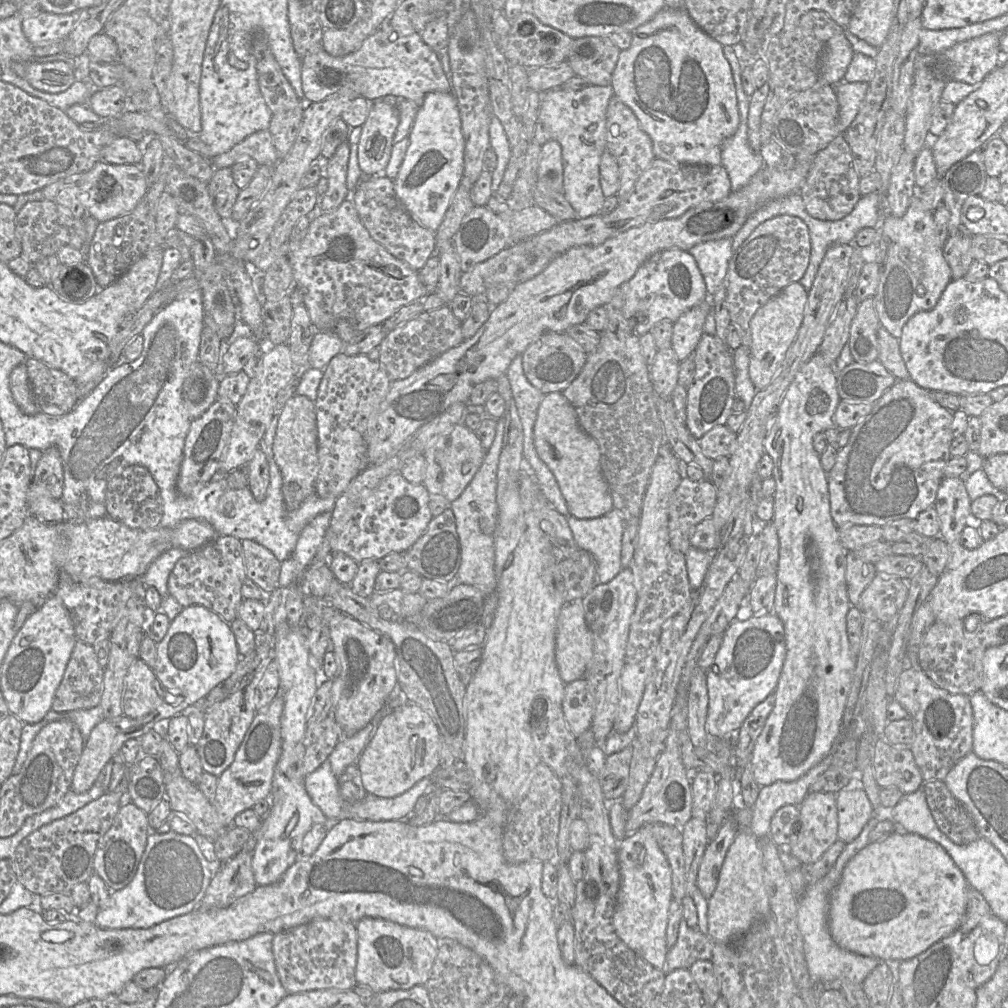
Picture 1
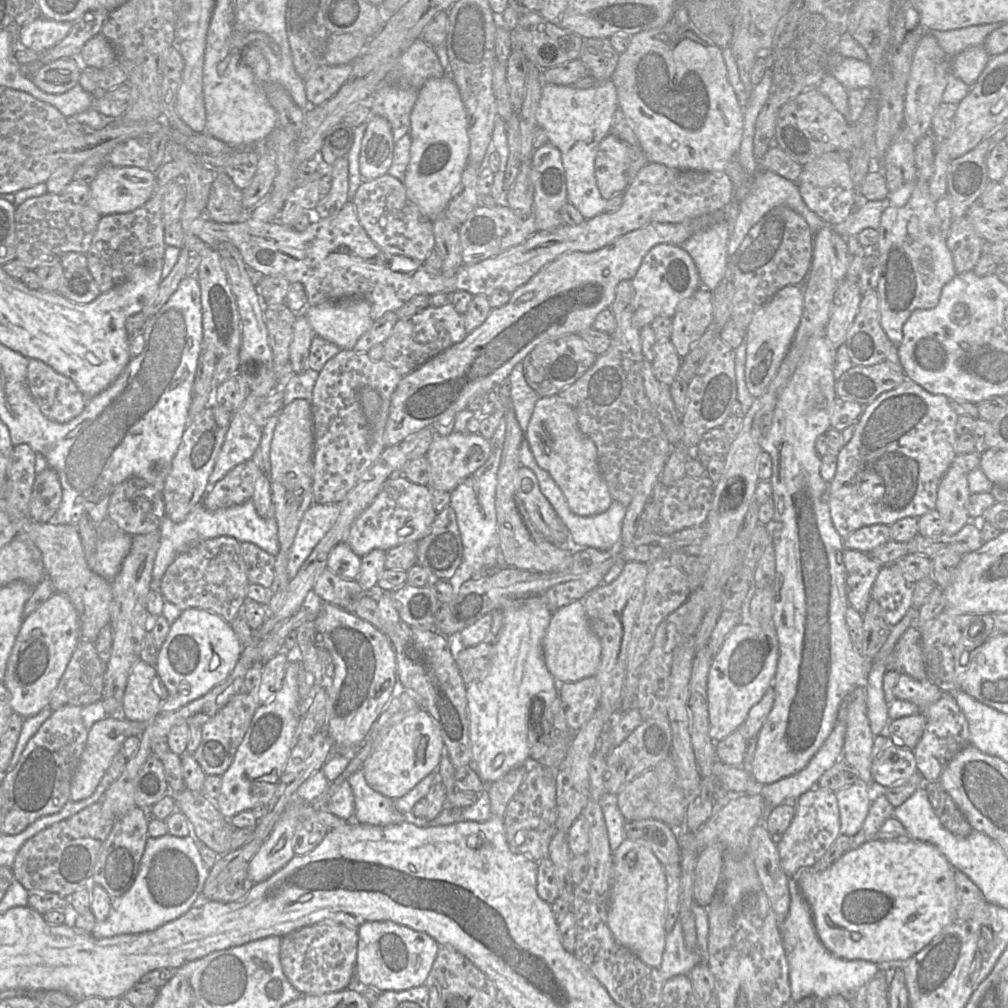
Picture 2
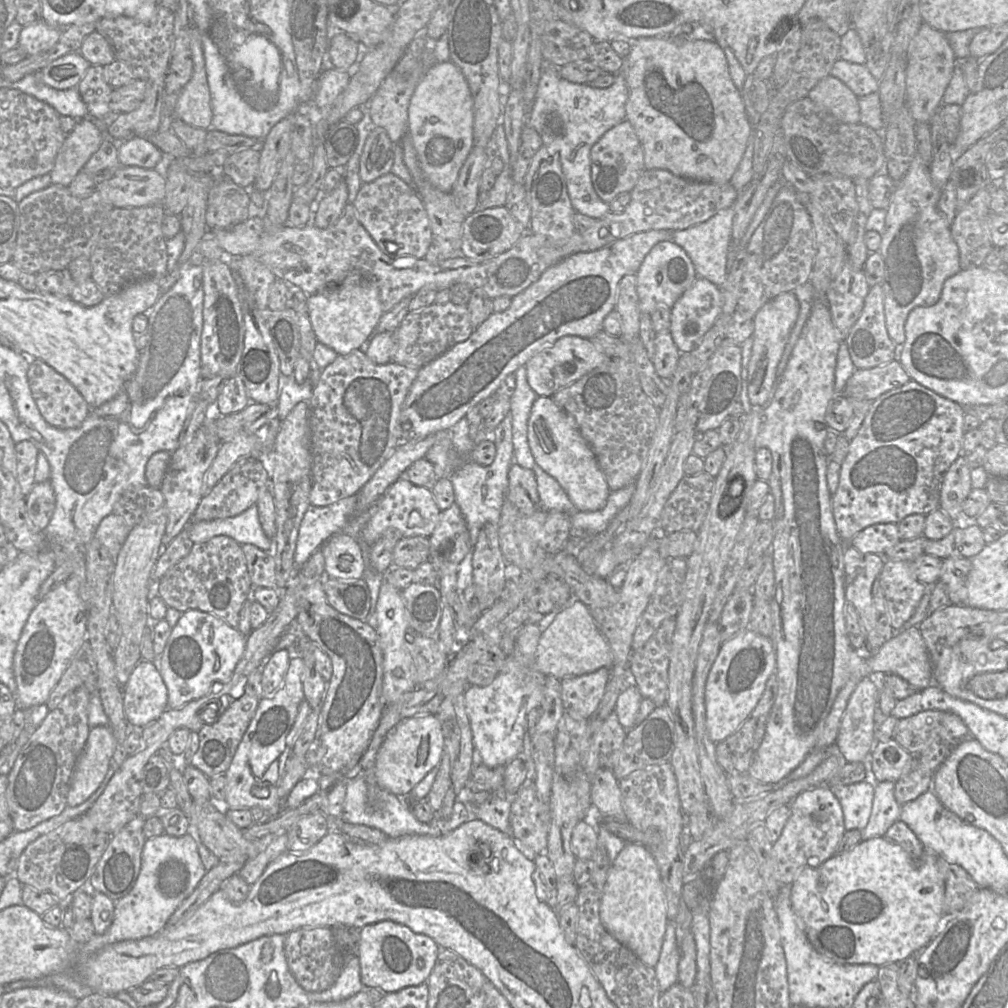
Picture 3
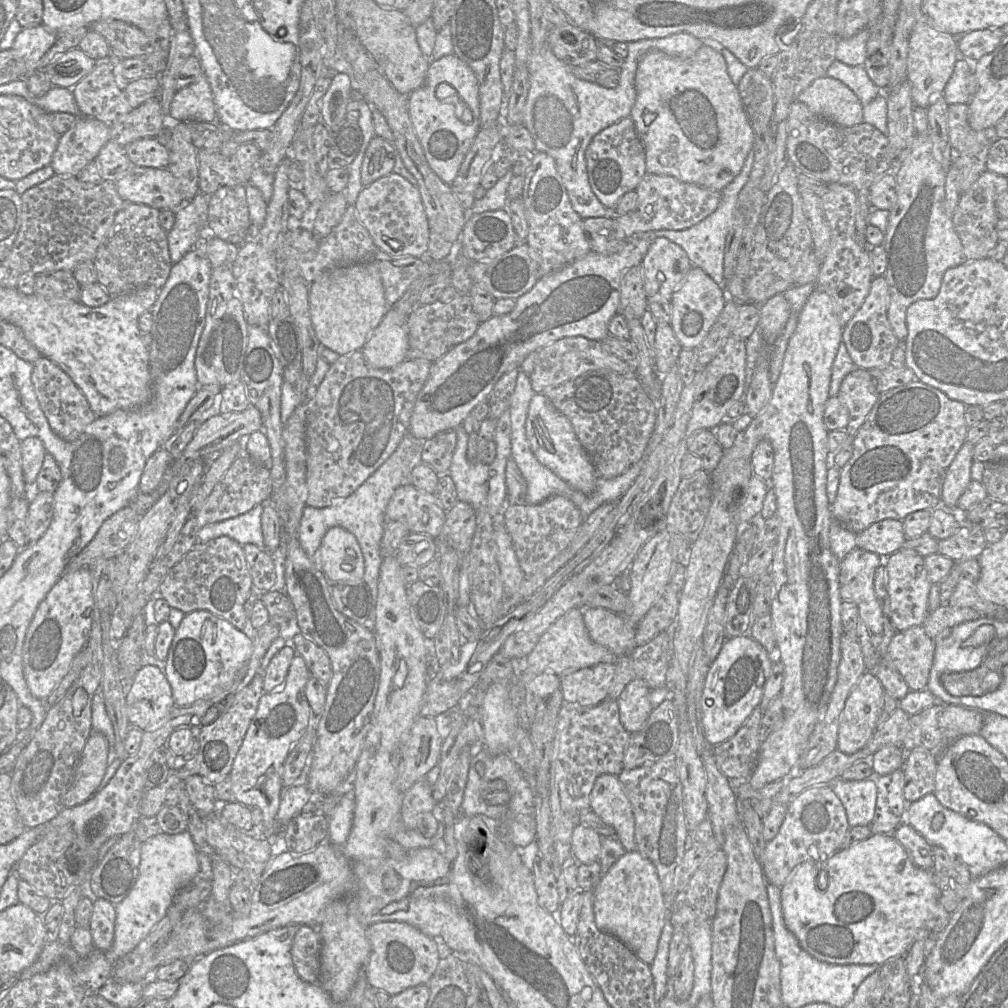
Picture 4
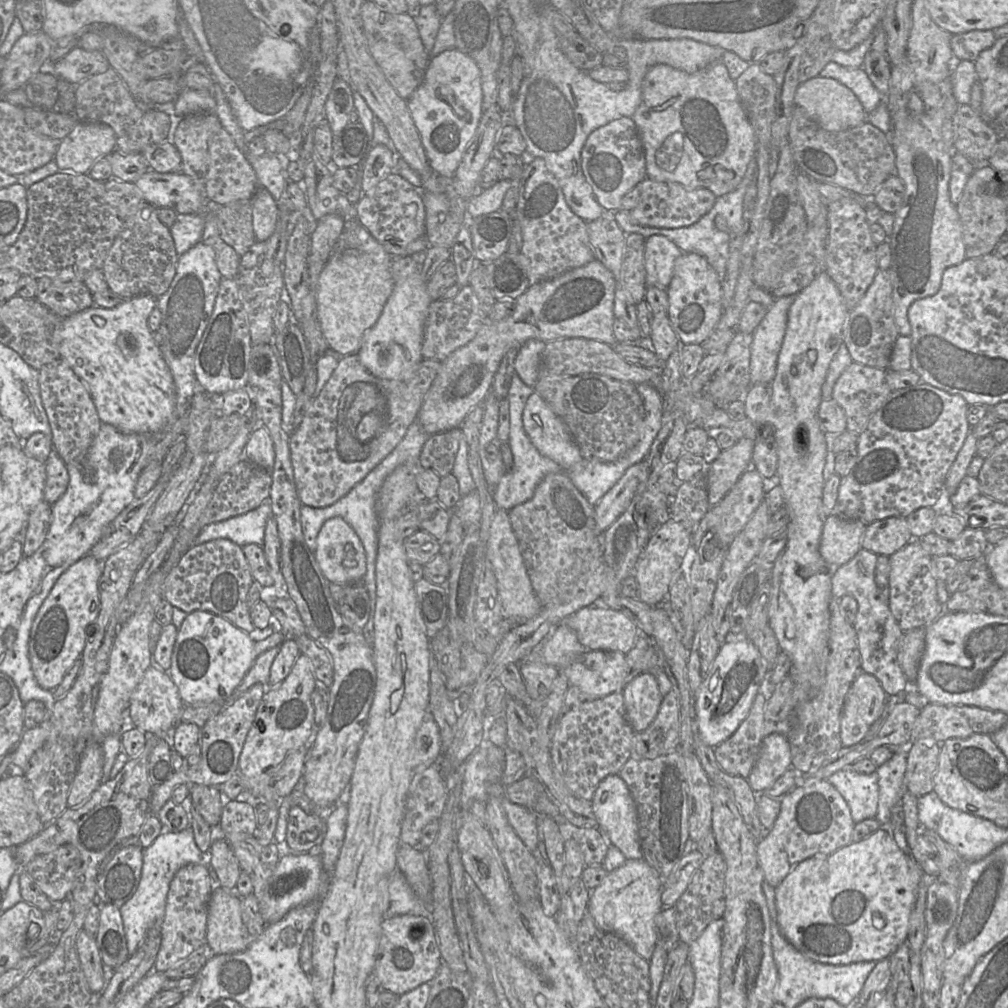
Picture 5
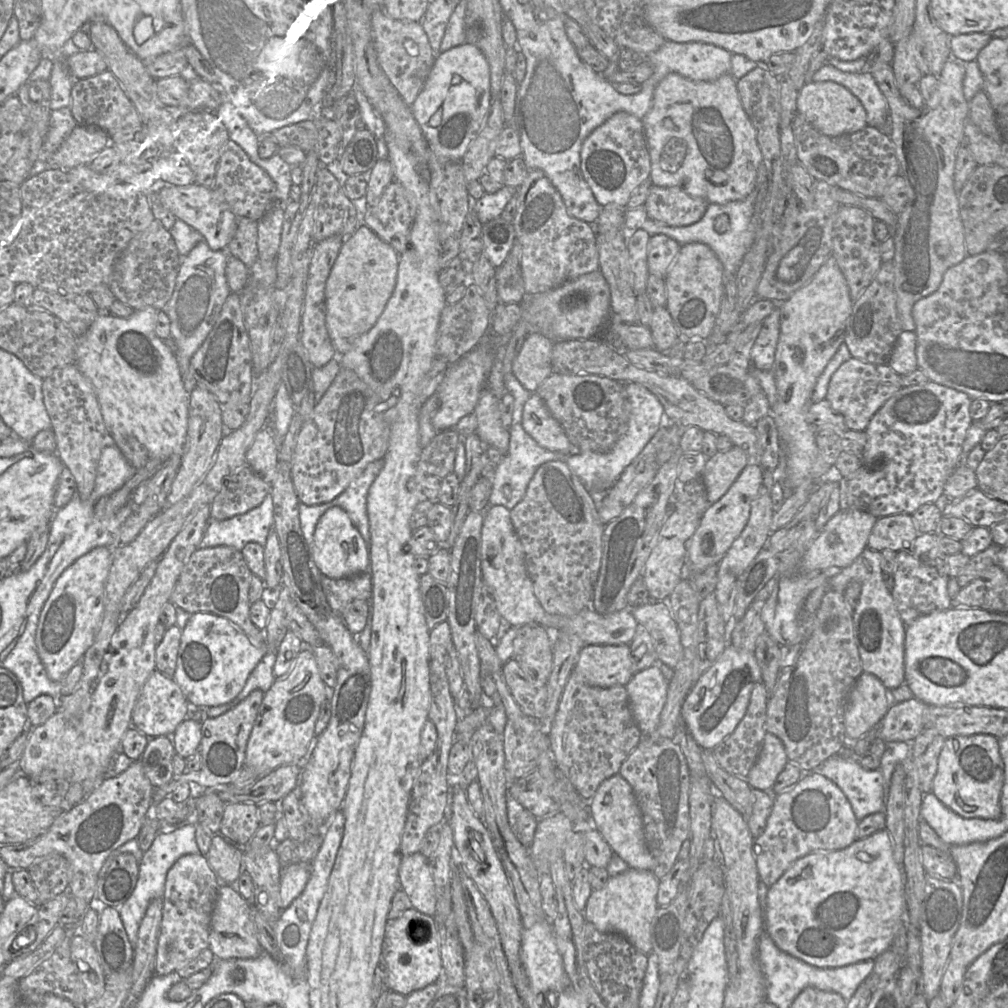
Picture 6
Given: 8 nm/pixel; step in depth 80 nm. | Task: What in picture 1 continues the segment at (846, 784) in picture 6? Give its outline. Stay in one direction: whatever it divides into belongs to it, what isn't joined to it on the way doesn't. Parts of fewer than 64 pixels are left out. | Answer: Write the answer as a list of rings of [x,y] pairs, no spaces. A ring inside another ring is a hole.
[[[846,786],[836,795],[838,839],[846,844],[855,840],[874,814],[874,808],[861,786]]]

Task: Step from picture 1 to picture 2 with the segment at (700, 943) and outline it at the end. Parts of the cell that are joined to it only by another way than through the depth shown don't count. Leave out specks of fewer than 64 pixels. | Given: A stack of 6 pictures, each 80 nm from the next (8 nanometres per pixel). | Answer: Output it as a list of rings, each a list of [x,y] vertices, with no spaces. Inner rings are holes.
[[[677,920],[673,929],[666,934],[665,949],[659,971],[665,980],[690,971],[702,962],[698,949],[686,947],[682,922]]]

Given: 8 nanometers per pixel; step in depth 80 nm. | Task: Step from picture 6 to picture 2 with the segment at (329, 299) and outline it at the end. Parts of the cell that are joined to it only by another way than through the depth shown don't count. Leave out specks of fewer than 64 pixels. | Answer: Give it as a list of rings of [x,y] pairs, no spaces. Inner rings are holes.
[[[349,298],[338,302],[325,302],[310,306],[307,312],[307,319],[316,335],[334,343],[342,350],[352,350],[358,339],[374,323],[370,316],[370,311],[370,303],[364,298]]]

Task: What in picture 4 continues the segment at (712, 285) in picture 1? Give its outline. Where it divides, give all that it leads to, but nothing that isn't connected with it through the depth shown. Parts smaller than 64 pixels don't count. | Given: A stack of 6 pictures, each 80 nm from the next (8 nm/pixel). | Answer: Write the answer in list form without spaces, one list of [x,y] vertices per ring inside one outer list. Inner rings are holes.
[[[744,181],[739,190],[735,190],[732,193],[721,194],[717,209],[690,228],[684,230],[663,229],[647,231],[646,233],[642,233],[642,235],[636,236],[650,238],[650,240],[656,237],[664,237],[671,242],[674,242],[684,250],[692,266],[702,269],[717,283],[718,286],[723,286],[725,283],[725,279],[723,277],[723,262],[726,236],[733,225],[735,210],[737,208],[738,194],[746,182],[747,181]]]

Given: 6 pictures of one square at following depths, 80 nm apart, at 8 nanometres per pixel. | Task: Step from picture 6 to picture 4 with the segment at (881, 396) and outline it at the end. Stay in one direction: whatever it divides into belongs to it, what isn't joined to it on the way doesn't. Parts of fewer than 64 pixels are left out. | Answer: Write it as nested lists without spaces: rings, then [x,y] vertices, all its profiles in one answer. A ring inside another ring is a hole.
[[[855,367],[843,379],[837,396],[848,409],[849,423],[845,430],[851,437],[857,434],[880,395],[877,382],[867,369]]]

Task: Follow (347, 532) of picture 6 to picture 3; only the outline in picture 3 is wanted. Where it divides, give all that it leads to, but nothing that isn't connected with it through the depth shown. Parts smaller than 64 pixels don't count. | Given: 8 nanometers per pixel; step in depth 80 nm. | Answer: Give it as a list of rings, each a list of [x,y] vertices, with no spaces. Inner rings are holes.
[[[345,533],[331,536],[321,547],[325,575],[336,579],[363,578],[366,564],[359,543]]]

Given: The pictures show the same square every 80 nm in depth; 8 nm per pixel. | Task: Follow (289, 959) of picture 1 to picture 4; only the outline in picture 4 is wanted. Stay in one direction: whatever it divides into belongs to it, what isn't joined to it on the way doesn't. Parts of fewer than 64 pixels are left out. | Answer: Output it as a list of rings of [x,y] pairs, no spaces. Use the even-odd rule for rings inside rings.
[[[317,926],[298,927],[291,947],[291,957],[296,973],[305,982],[319,982],[321,946],[322,941]]]

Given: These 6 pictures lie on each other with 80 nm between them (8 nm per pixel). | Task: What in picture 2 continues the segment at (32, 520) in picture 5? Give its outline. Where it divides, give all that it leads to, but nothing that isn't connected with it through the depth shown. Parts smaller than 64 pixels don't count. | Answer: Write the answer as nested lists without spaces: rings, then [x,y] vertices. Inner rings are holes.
[[[49,466],[36,474],[29,503],[30,517],[38,523],[52,521],[62,499],[62,487]]]

